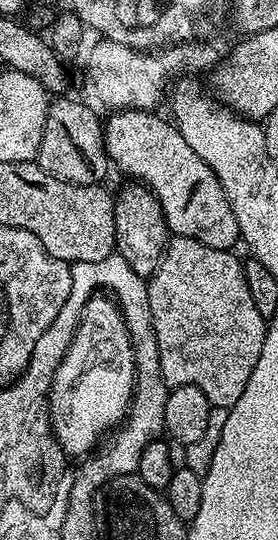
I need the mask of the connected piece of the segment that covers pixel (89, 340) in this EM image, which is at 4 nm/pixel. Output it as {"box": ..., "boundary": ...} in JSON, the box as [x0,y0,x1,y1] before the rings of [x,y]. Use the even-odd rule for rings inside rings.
{"box":[48,294,136,457],"boundary":[[[95,294],[89,296],[87,302],[84,303],[83,311],[80,314],[80,324],[76,328],[75,334],[72,336],[71,344],[68,346],[66,357],[58,369],[53,372],[52,384],[48,388],[48,418],[51,419],[51,434],[54,436],[55,442],[60,442],[60,447],[68,455],[78,455],[84,457],[95,451],[97,444],[108,435],[113,429],[120,427],[124,422],[125,416],[128,414],[129,407],[132,404],[133,392],[135,390],[135,374],[136,362],[135,351],[132,347],[132,337],[128,331],[128,326],[125,324],[124,315],[119,309],[119,304],[113,298],[103,294]]]}

